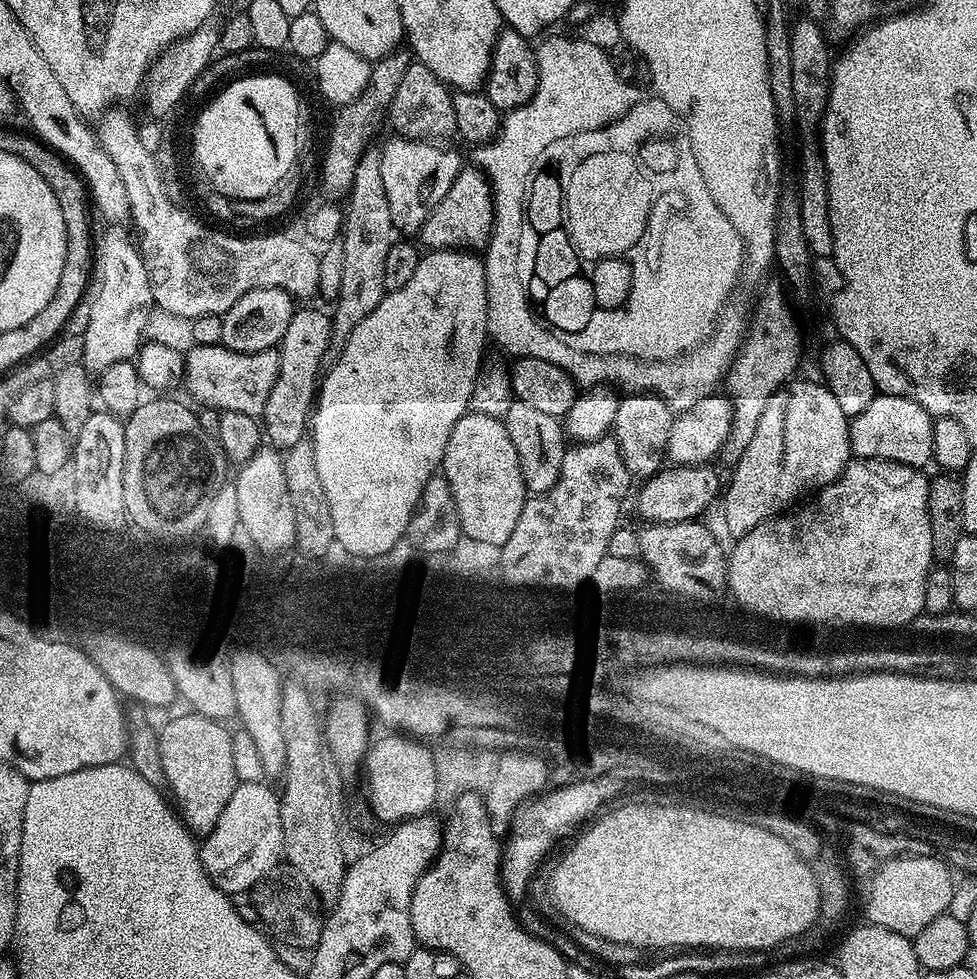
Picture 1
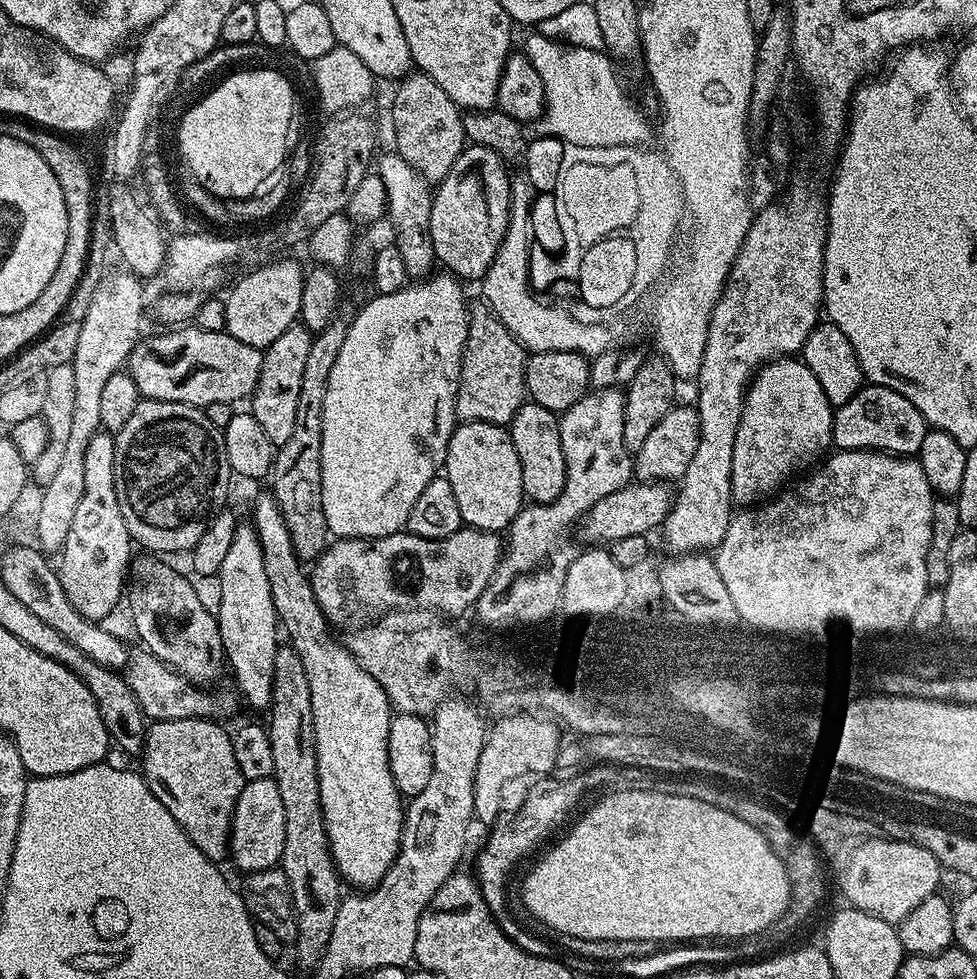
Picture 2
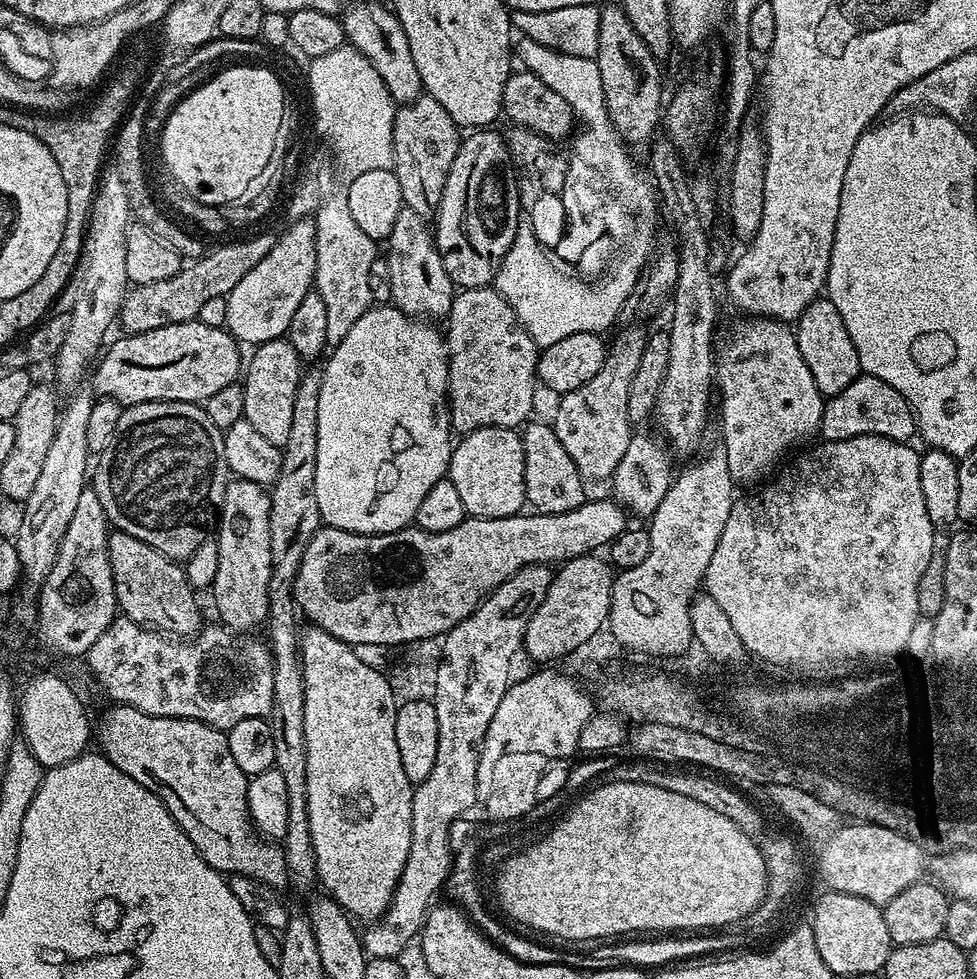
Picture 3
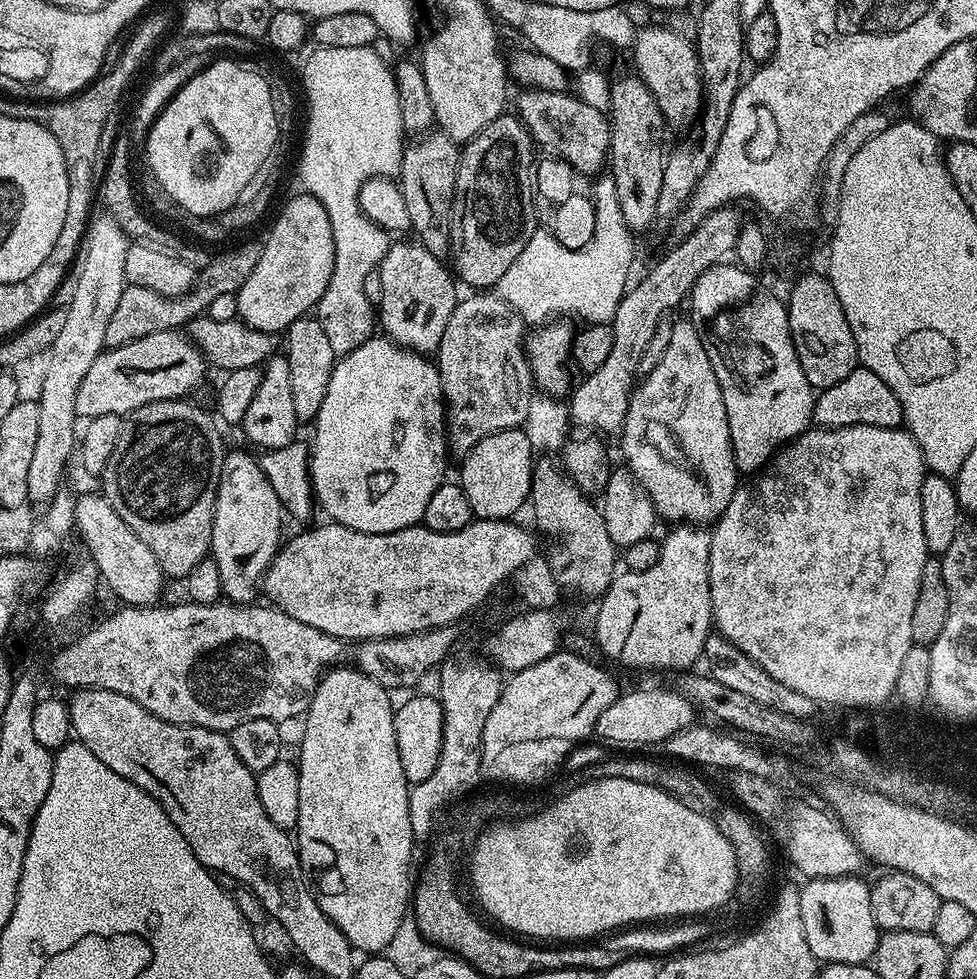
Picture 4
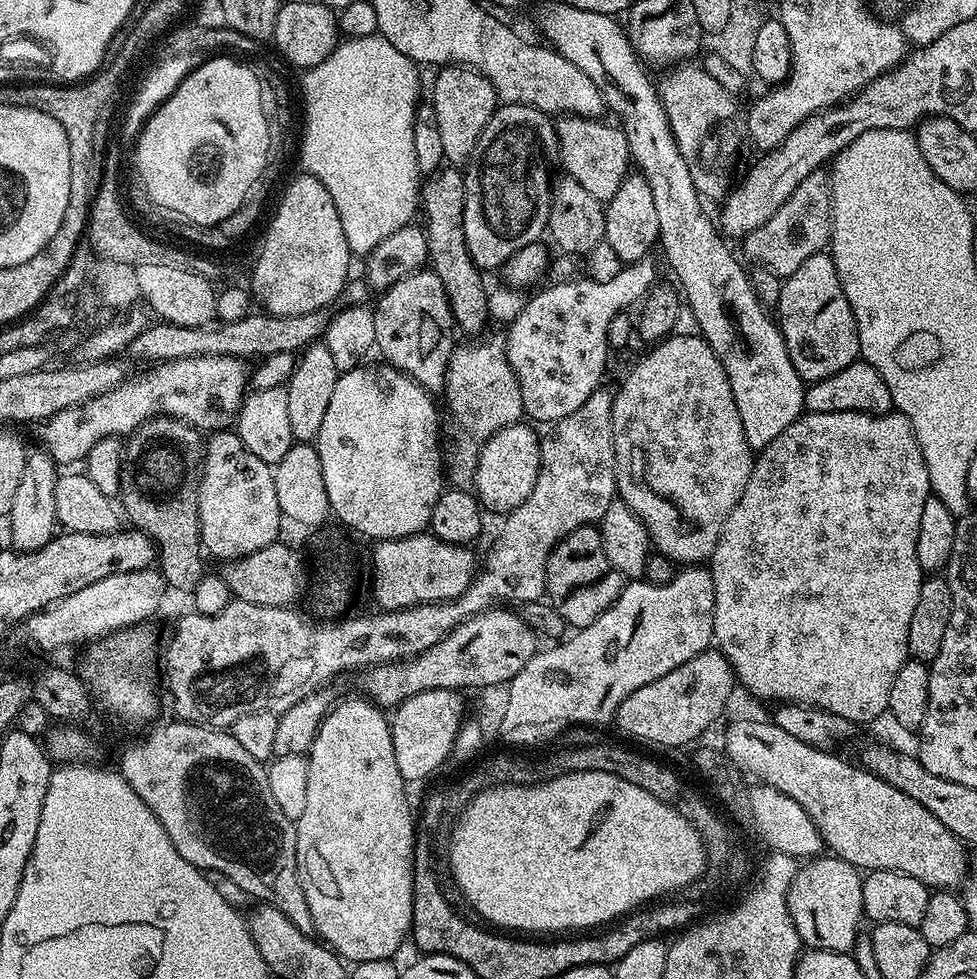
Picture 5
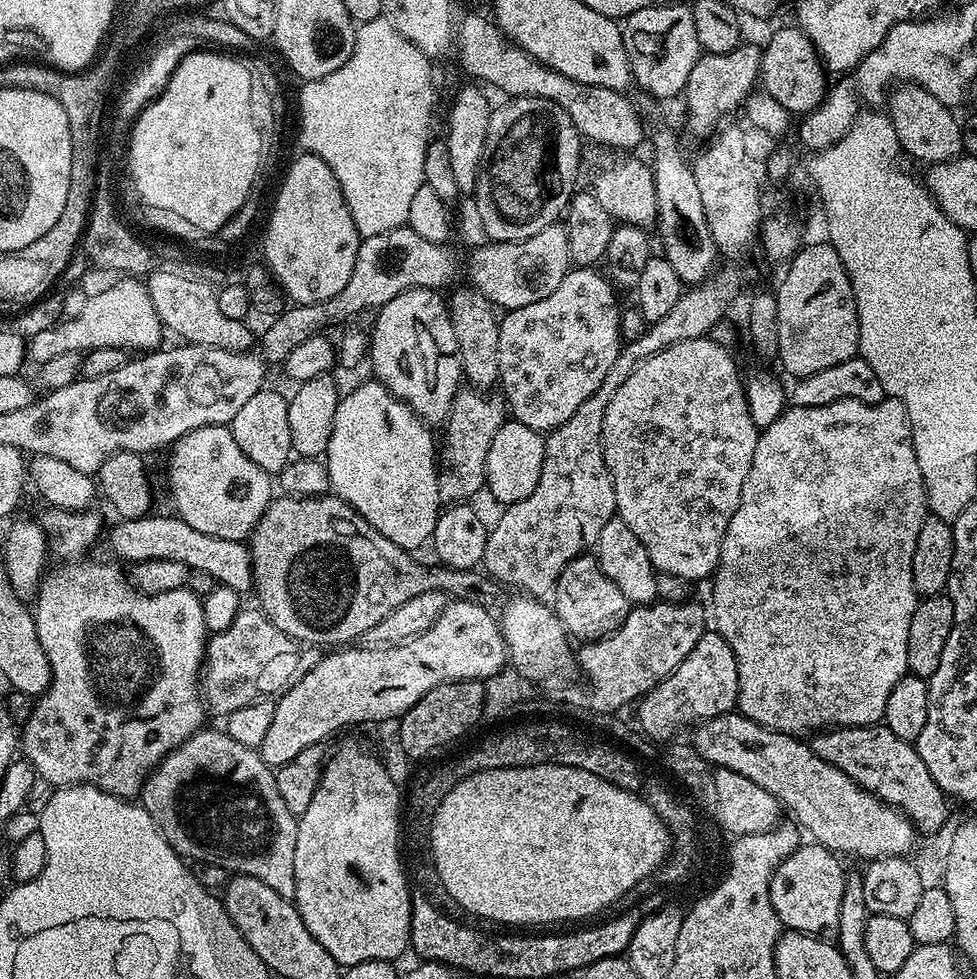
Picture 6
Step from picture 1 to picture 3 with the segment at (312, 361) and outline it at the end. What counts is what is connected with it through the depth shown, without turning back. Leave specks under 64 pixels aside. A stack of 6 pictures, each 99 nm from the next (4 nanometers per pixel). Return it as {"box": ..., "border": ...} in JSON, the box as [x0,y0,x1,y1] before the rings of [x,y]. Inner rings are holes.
{"box":[242,338,302,449],"border":[[[287,338],[271,340],[265,344],[257,344],[251,349],[252,357],[247,357],[246,367],[242,372],[244,397],[244,418],[262,434],[262,438],[274,442],[274,446],[283,449],[286,438],[290,438],[290,421],[294,411],[294,394],[298,390],[298,382],[302,375],[302,358],[298,350]]]}

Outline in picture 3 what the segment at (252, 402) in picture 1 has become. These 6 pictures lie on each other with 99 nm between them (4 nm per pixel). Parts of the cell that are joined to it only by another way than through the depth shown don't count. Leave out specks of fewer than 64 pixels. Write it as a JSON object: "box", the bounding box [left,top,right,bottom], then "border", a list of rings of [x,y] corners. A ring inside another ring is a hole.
{"box":[95,318,242,406],"border":[[[198,318],[121,337],[107,345],[95,365],[97,397],[116,400],[125,406],[155,400],[203,402],[210,394],[241,379],[242,348],[236,337],[224,328],[206,326]]]}

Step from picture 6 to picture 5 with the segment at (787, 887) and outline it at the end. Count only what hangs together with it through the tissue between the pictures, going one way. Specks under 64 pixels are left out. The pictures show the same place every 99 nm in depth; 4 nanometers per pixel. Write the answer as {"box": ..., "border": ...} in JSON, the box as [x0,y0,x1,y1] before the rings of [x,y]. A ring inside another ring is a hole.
{"box":[788,854,864,953],"border":[[[821,854],[796,869],[788,890],[788,913],[800,935],[801,945],[818,950],[851,953],[856,937],[861,935],[860,920],[864,916],[862,906],[862,872],[841,856]]]}

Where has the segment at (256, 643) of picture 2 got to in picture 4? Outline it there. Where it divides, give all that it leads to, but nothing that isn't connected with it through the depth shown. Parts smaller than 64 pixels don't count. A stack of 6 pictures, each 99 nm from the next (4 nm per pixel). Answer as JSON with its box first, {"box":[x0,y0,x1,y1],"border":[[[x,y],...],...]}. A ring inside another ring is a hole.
{"box":[210,451,286,604],"border":[[[229,451],[218,482],[210,553],[211,559],[218,562],[225,601],[250,604],[257,599],[264,572],[282,544],[280,523],[283,520],[286,520],[286,513],[280,507],[278,494],[274,494],[274,486],[266,482],[259,459],[248,452]]]}

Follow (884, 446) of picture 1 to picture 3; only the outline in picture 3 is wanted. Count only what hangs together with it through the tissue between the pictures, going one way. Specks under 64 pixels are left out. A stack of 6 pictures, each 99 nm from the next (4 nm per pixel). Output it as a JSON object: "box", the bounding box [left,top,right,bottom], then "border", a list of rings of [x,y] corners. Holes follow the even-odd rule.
{"box":[819,375,917,442],"border":[[[860,375],[842,394],[827,397],[820,423],[819,435],[824,440],[845,440],[859,436],[881,436],[901,442],[911,441],[917,435],[916,414],[894,386],[882,378]]]}

